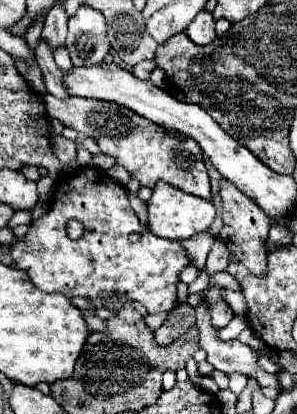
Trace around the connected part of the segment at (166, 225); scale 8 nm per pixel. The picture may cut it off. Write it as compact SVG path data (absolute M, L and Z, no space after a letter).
M157 182L153 188L153 196L147 202L149 208L149 232L153 232L159 238L169 240L185 240L193 234L199 234L207 230L215 218L215 206L203 198L197 198L193 194L187 194L183 190L177 190L175 186L167 182Z

